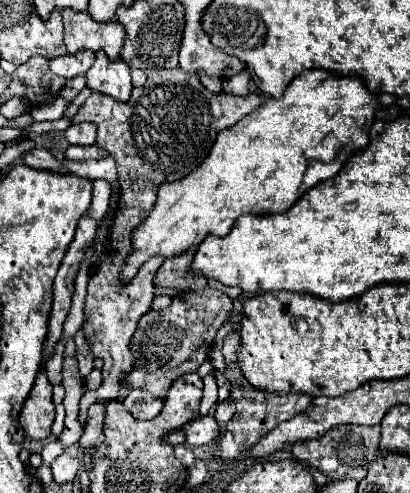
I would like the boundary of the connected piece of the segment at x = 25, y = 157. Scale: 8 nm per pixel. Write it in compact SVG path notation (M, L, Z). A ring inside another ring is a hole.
M33 148L25 154L21 154L21 160L23 164L27 166L33 166L33 168L39 168L39 170L53 170L53 172L67 172L53 156L49 150L45 148Z

